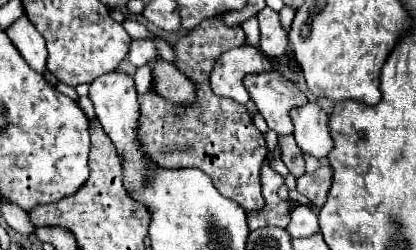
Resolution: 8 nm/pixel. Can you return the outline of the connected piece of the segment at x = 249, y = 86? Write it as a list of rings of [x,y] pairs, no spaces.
[[[263,71],[257,75],[245,75],[243,85],[257,105],[257,111],[265,117],[269,129],[279,135],[293,133],[289,111],[291,107],[307,103],[307,97],[293,81],[285,79],[279,71]]]

